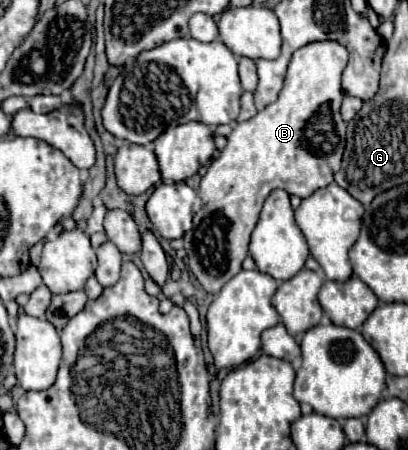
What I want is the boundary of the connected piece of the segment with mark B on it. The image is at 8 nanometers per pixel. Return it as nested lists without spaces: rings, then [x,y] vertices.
[[[318,41],[308,43],[294,51],[284,89],[278,99],[258,111],[252,119],[236,123],[228,145],[220,151],[220,157],[212,161],[206,175],[200,179],[198,197],[202,199],[202,209],[194,215],[194,227],[184,235],[184,249],[188,251],[188,267],[202,283],[208,293],[218,293],[240,269],[248,255],[250,233],[258,221],[264,199],[276,187],[288,191],[290,195],[308,197],[316,189],[326,187],[334,181],[334,173],[340,169],[344,145],[346,145],[346,121],[340,115],[340,105],[344,99],[342,91],[342,71],[348,63],[348,51],[340,41]]]

